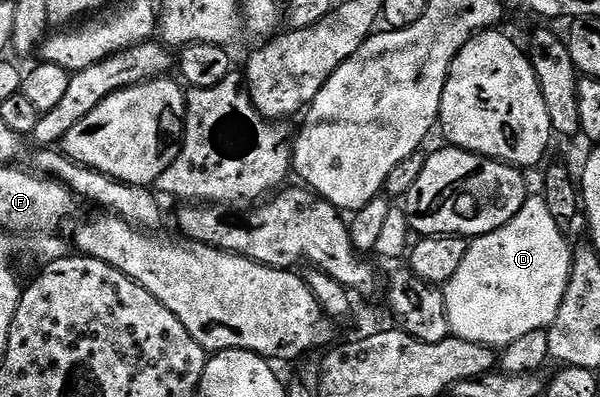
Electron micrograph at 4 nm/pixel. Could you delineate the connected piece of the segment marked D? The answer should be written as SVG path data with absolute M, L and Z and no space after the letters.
M529 195L526 196L523 207L519 207L519 215L515 215L511 223L482 237L472 238L459 271L455 271L443 289L450 334L471 343L506 347L531 331L548 330L559 314L572 271L573 249L565 236L566 230L555 223L554 216L547 211L543 197Z

